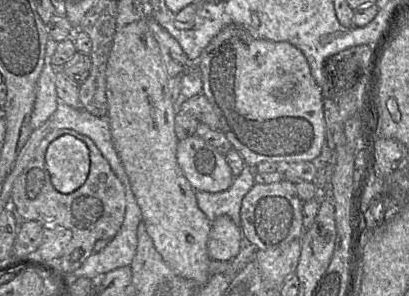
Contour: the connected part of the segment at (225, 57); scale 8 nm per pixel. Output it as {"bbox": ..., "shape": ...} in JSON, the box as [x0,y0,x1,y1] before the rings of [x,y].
{"bbox":[197,24,326,167],"shape":[[[229,24],[225,26],[215,37],[213,37],[202,52],[197,63],[201,71],[201,78],[203,82],[202,94],[204,94],[213,105],[221,120],[222,131],[225,133],[225,136],[231,143],[232,147],[242,156],[245,165],[256,167],[263,161],[286,163],[317,161],[319,155],[321,154],[326,136],[322,88],[316,84],[315,79],[311,75],[308,61],[299,48],[286,41],[275,42],[255,38],[241,25]]]}

